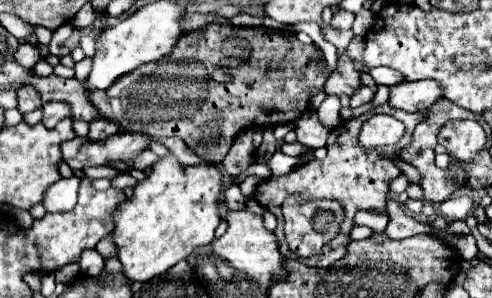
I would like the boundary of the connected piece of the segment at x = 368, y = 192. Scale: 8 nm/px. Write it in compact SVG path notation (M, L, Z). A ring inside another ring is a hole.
M385 103L381 106L375 107L372 111L356 117L356 119L350 119L350 121L344 121L340 125L340 129L334 129L330 135L328 135L328 155L322 159L322 161L308 161L304 165L298 165L298 169L290 171L288 175L284 177L272 177L272 179L264 179L258 183L256 191L254 191L254 199L264 207L264 209L270 209L274 211L276 219L278 219L278 227L274 229L274 235L278 239L278 245L280 245L280 253L286 257L286 253L290 251L286 247L286 239L284 239L284 219L282 219L282 203L288 195L302 195L302 199L328 199L328 201L338 201L342 207L344 207L344 223L342 223L342 229L338 233L336 239L332 239L330 243L326 243L322 247L322 251L318 255L312 255L308 259L298 259L300 263L308 265L308 267L330 267L334 261L342 259L346 255L346 245L348 245L348 233L352 229L352 219L354 219L354 213L358 209L370 209L370 211L376 211L376 213L386 213L386 199L388 199L388 181L390 177L398 177L400 171L398 167L394 165L392 159L398 157L398 151L402 147L406 147L410 141L412 141L412 131L416 127L416 123L424 119L422 113L409 113L406 111L394 109ZM375 114L388 114L396 119L402 121L406 125L406 133L404 137L400 139L400 147L394 145L394 147L372 147L370 151L366 151L360 141L358 141L358 135L360 135L360 129L362 125ZM384 149L386 153L386 159L380 159L380 151Z

